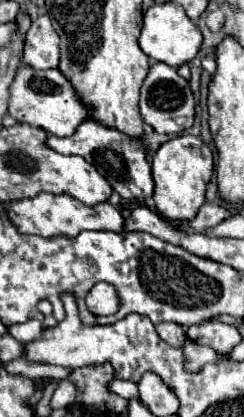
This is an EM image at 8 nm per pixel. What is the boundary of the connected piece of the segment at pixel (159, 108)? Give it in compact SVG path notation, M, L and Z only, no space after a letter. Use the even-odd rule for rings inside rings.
M154 63L142 85L140 115L144 123L152 125L158 133L180 133L190 129L194 123L194 97L188 81L184 81L176 69L168 67L166 63Z

